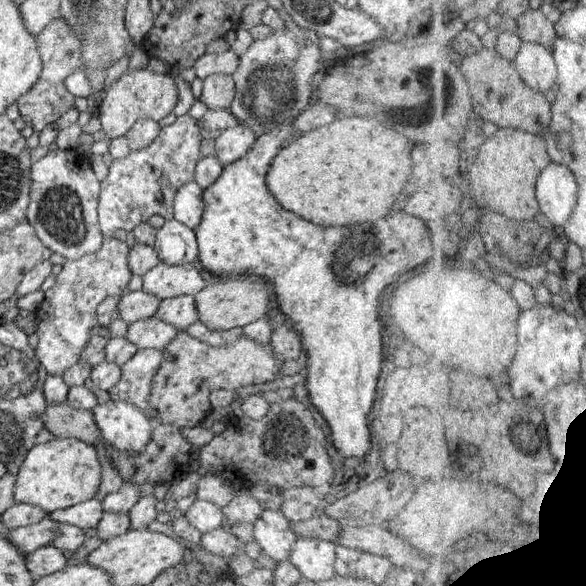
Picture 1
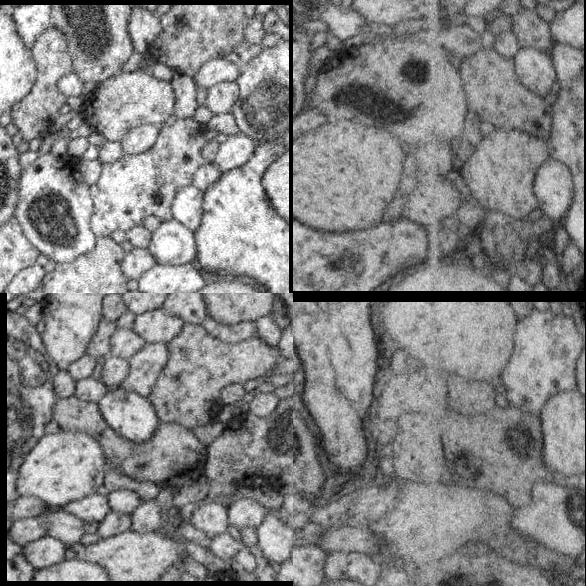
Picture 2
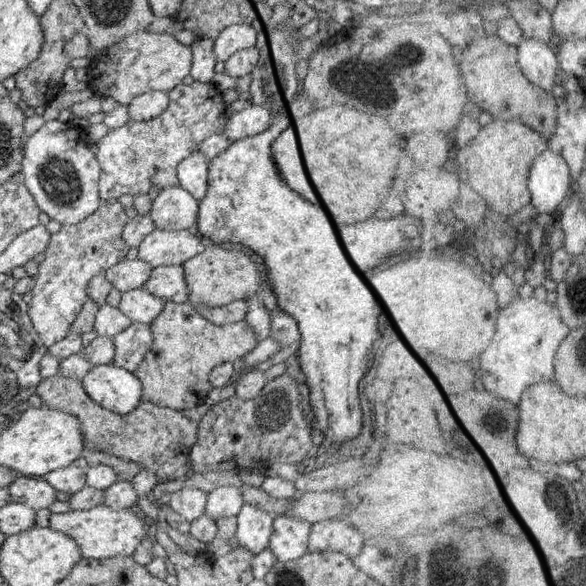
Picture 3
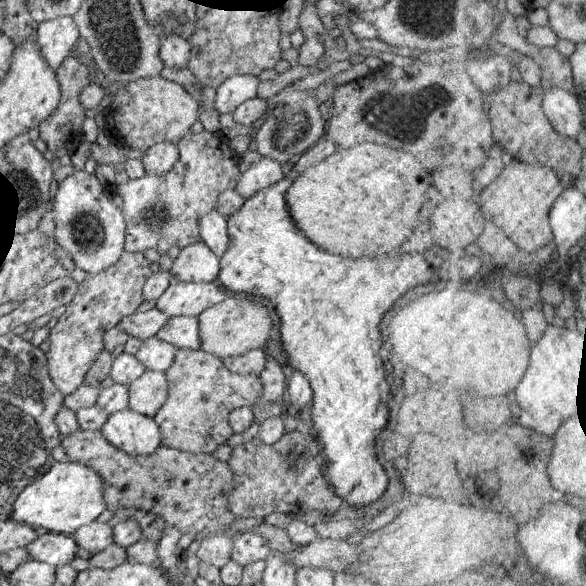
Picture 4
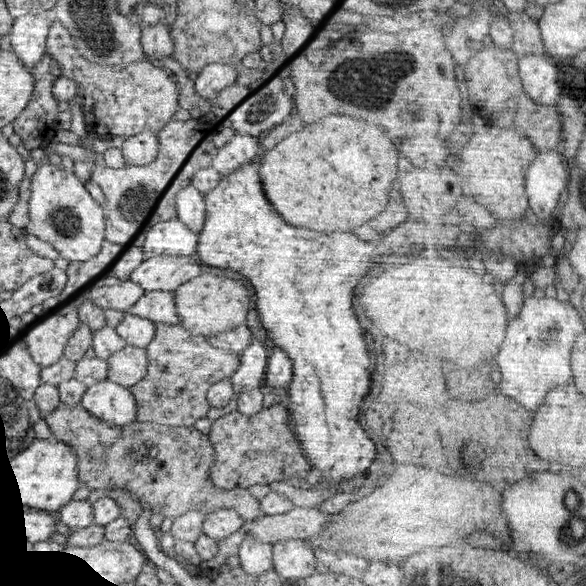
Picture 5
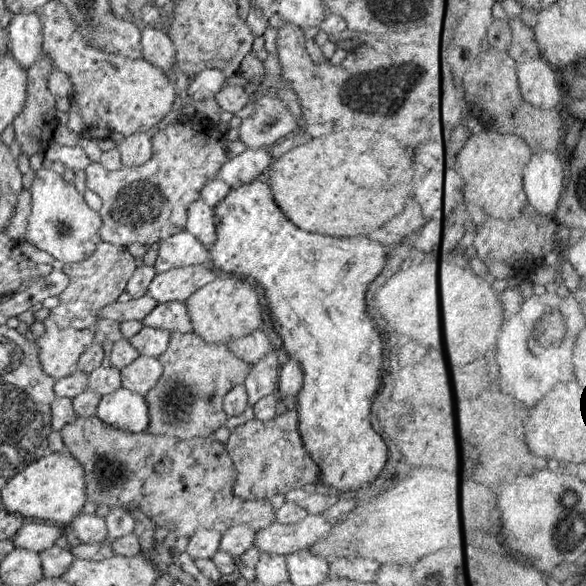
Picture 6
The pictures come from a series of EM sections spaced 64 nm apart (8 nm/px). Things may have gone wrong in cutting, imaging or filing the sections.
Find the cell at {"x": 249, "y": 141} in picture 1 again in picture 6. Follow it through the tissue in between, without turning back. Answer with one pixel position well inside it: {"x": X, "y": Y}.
{"x": 255, "y": 163}

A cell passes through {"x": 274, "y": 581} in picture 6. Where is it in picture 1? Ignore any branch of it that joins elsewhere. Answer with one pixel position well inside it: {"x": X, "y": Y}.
{"x": 274, "y": 534}

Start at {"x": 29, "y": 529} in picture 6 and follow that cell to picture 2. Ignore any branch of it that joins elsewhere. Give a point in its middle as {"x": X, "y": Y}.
{"x": 67, "y": 529}

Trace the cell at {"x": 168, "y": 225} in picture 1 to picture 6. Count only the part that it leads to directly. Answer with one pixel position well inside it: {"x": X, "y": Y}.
{"x": 179, "y": 250}

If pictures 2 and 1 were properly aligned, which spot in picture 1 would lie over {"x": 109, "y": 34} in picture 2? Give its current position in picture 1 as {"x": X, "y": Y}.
{"x": 109, "y": 29}

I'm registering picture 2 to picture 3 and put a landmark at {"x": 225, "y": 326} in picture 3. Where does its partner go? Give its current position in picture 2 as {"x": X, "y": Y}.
{"x": 236, "y": 347}

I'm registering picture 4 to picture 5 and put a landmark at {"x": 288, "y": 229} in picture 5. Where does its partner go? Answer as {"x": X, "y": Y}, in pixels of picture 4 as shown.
{"x": 313, "y": 254}

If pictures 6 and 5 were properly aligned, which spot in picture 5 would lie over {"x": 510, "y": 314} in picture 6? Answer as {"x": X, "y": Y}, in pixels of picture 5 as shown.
{"x": 510, "y": 318}

